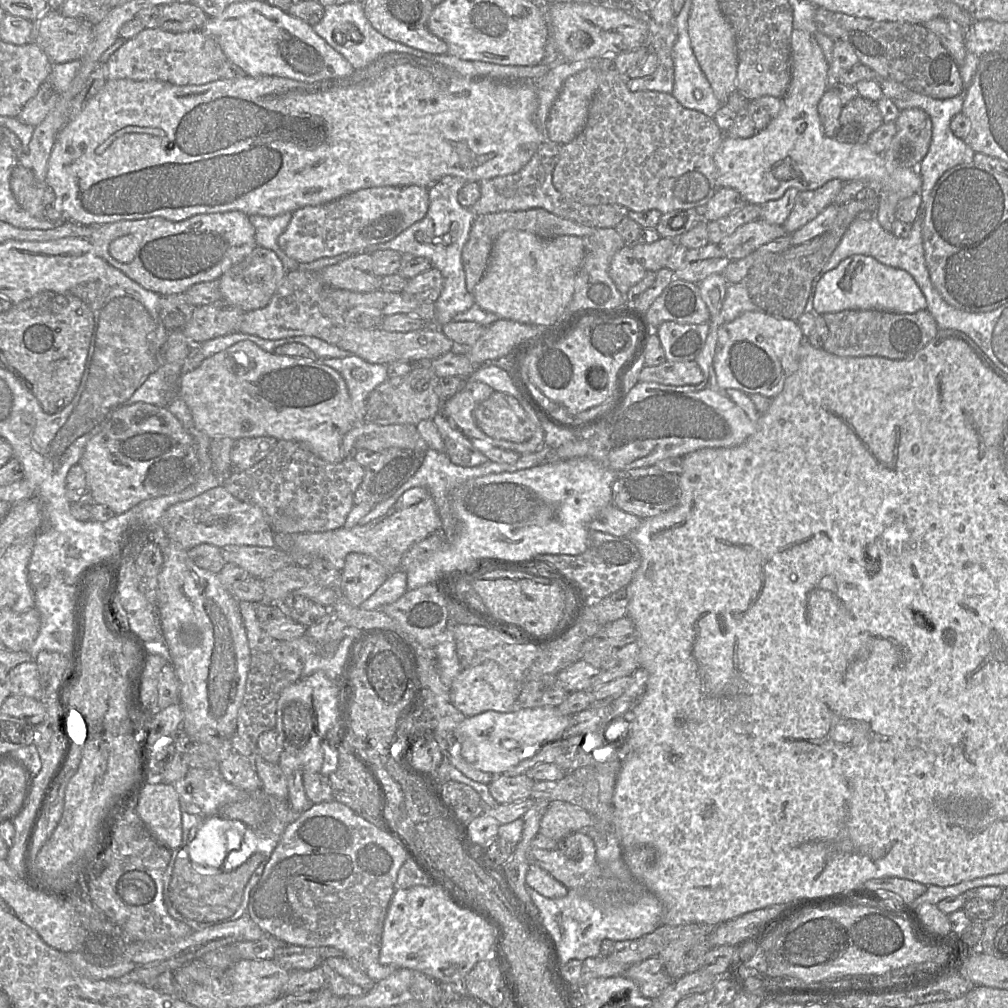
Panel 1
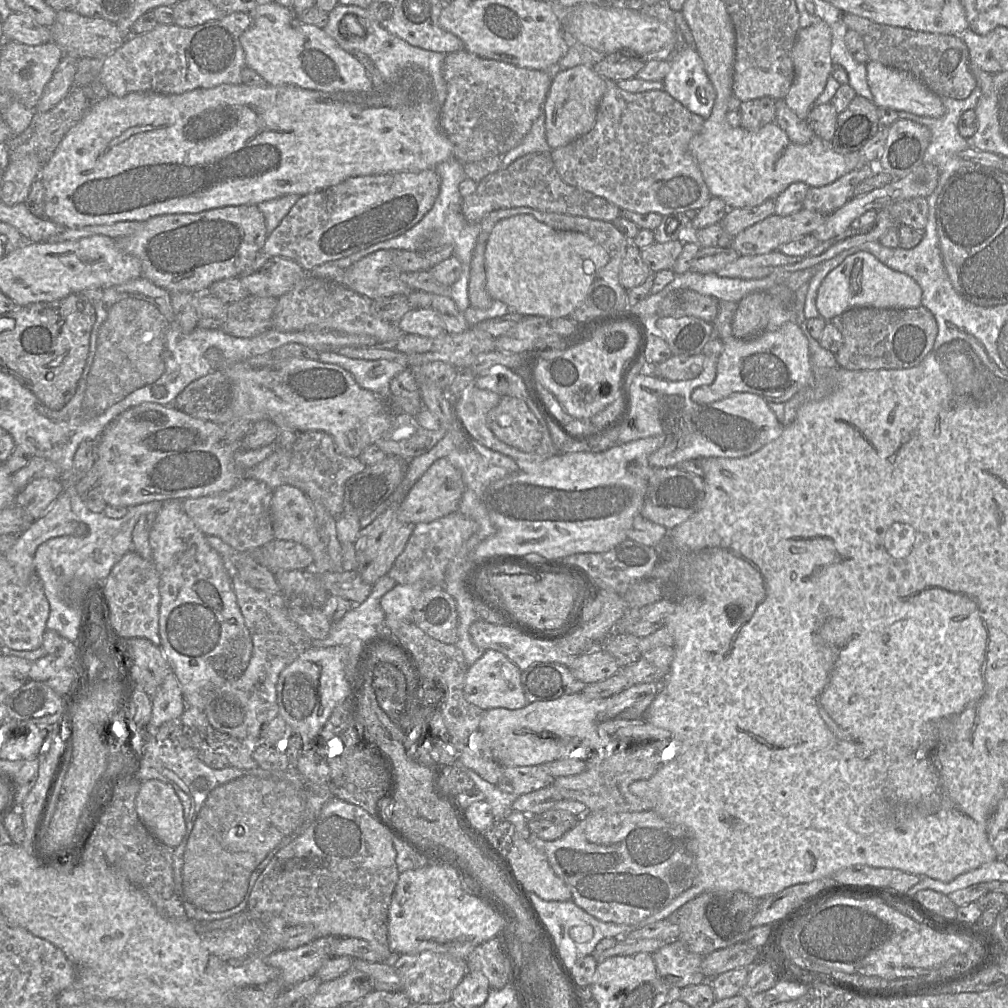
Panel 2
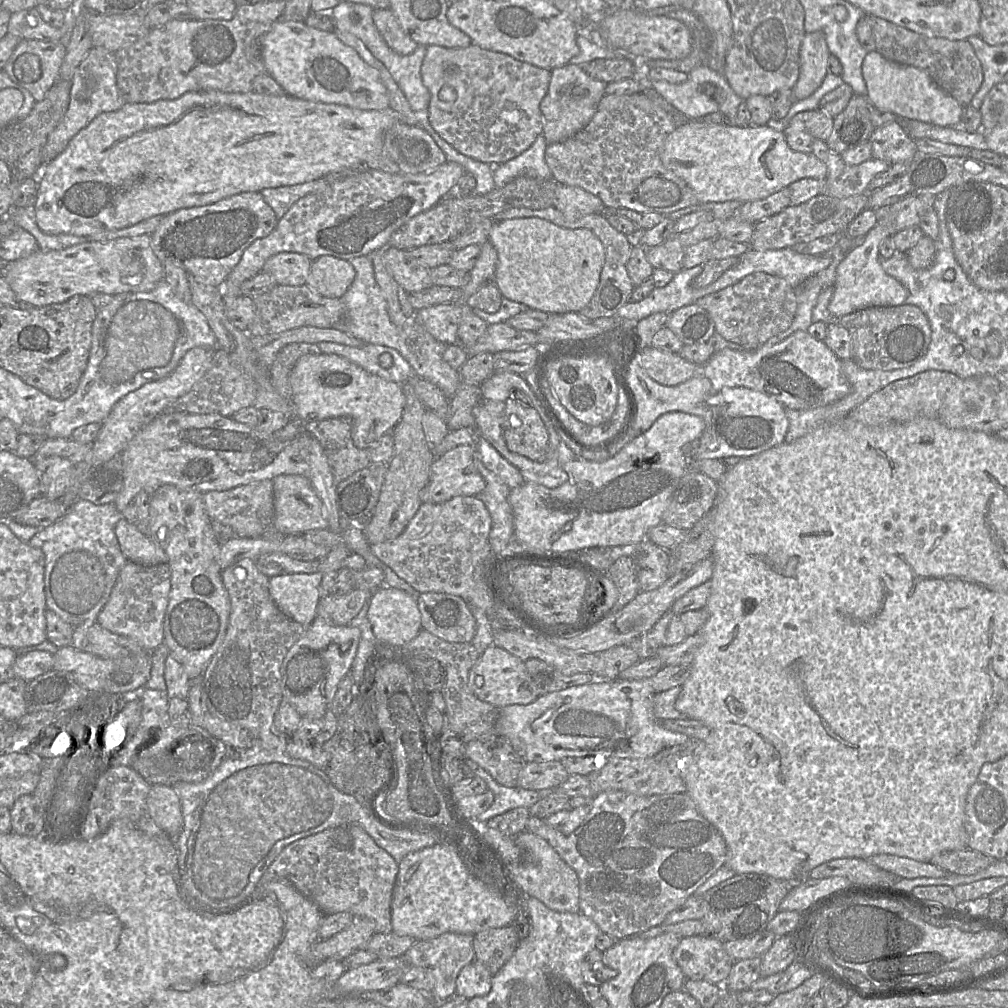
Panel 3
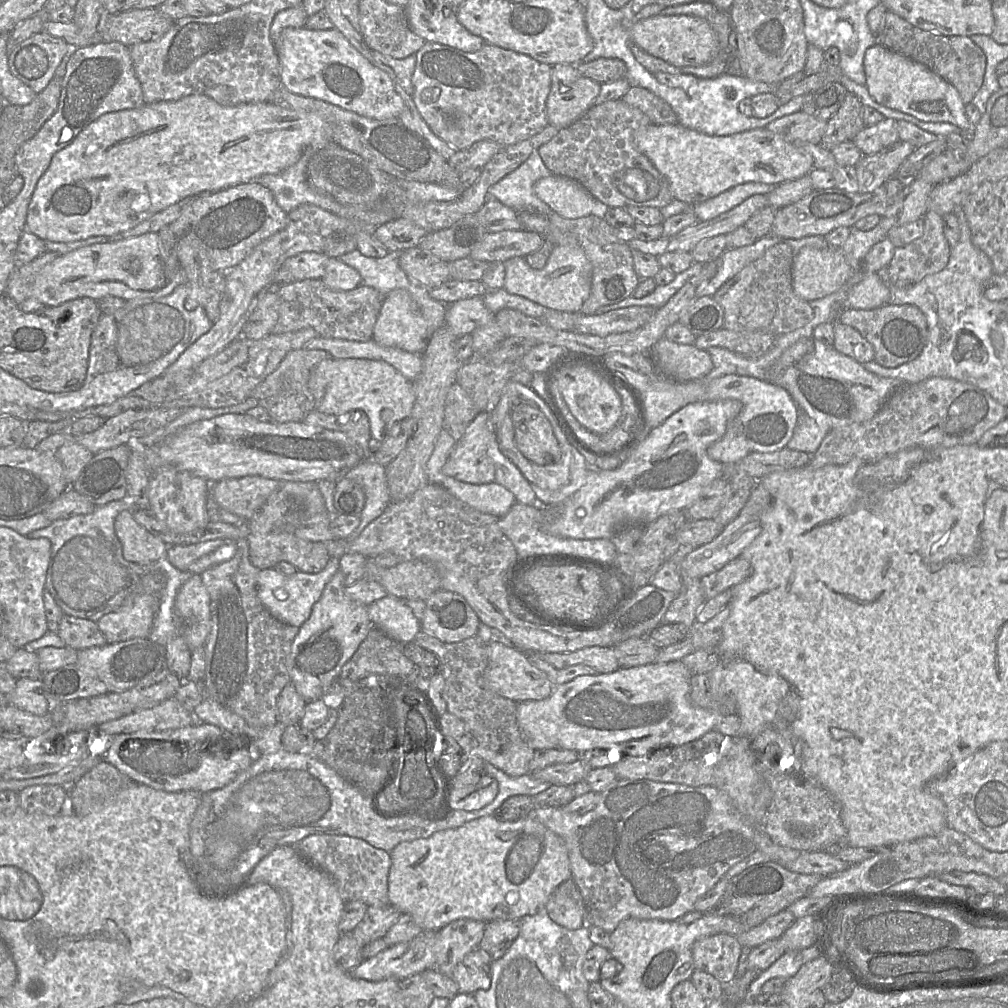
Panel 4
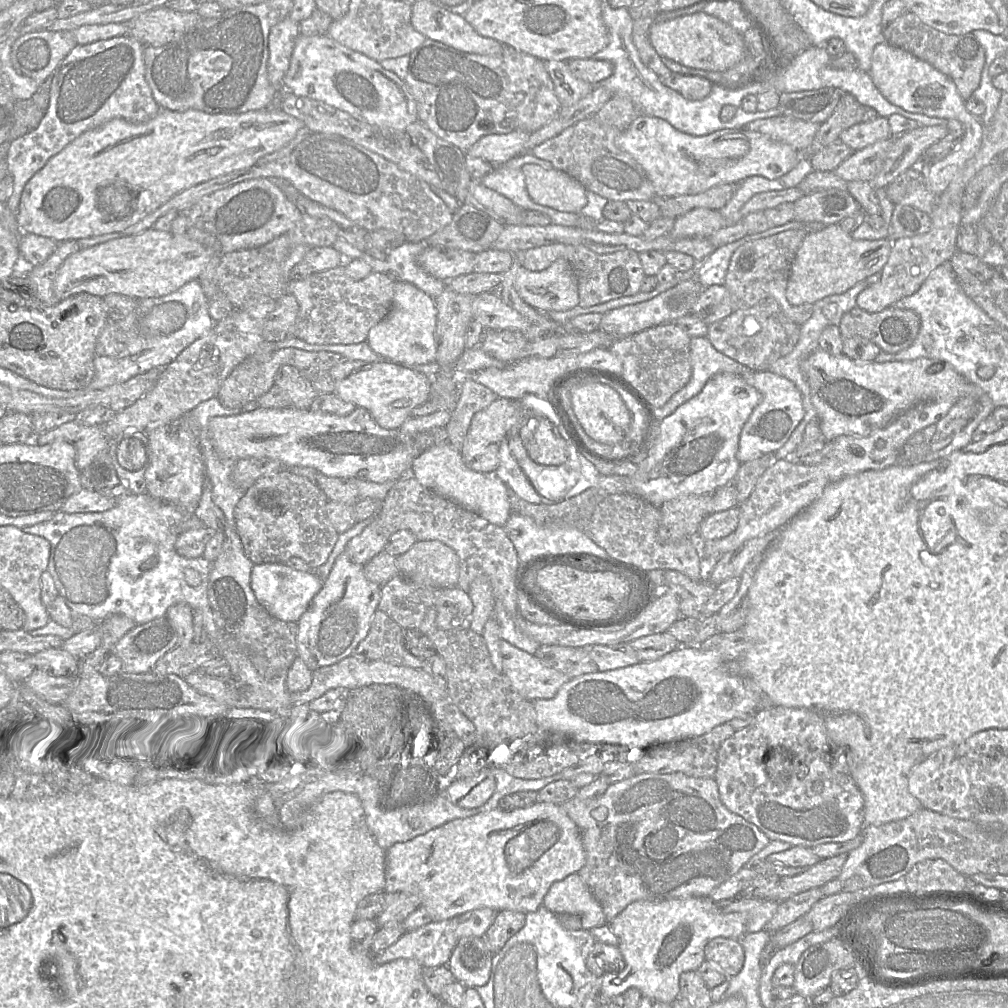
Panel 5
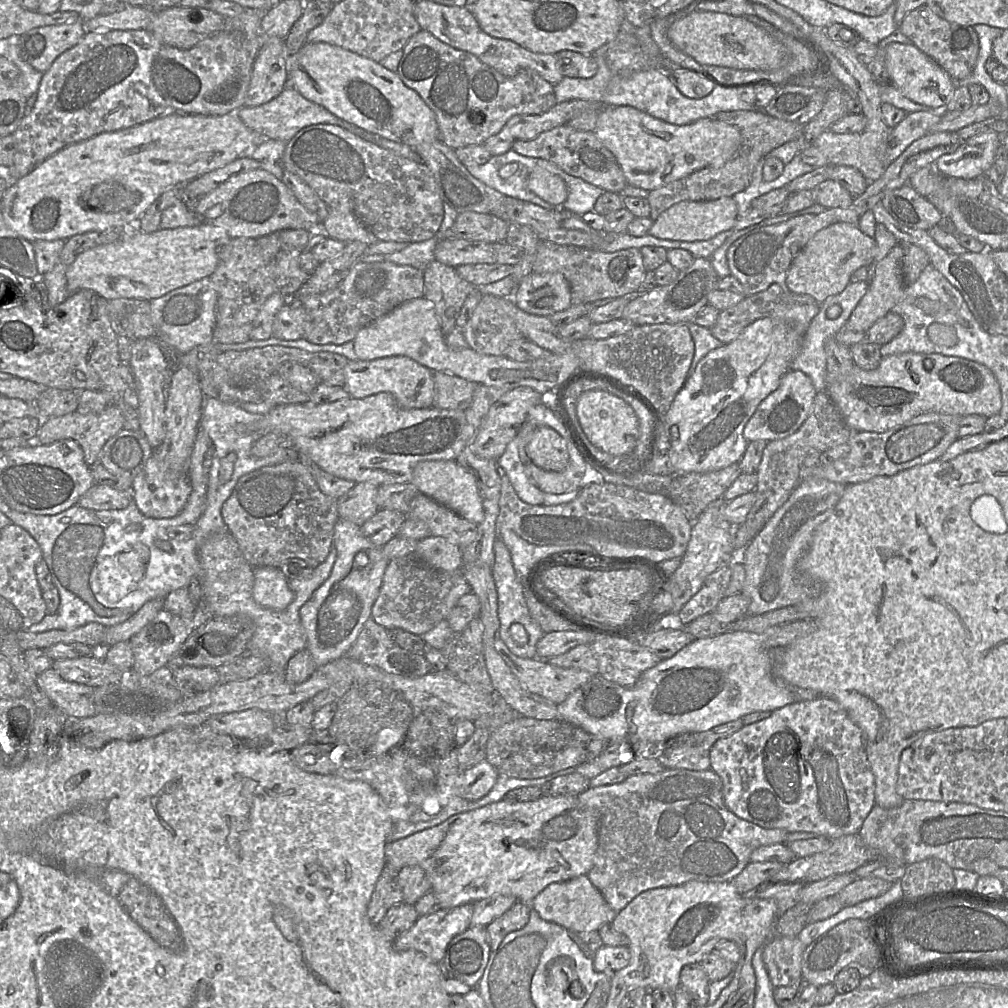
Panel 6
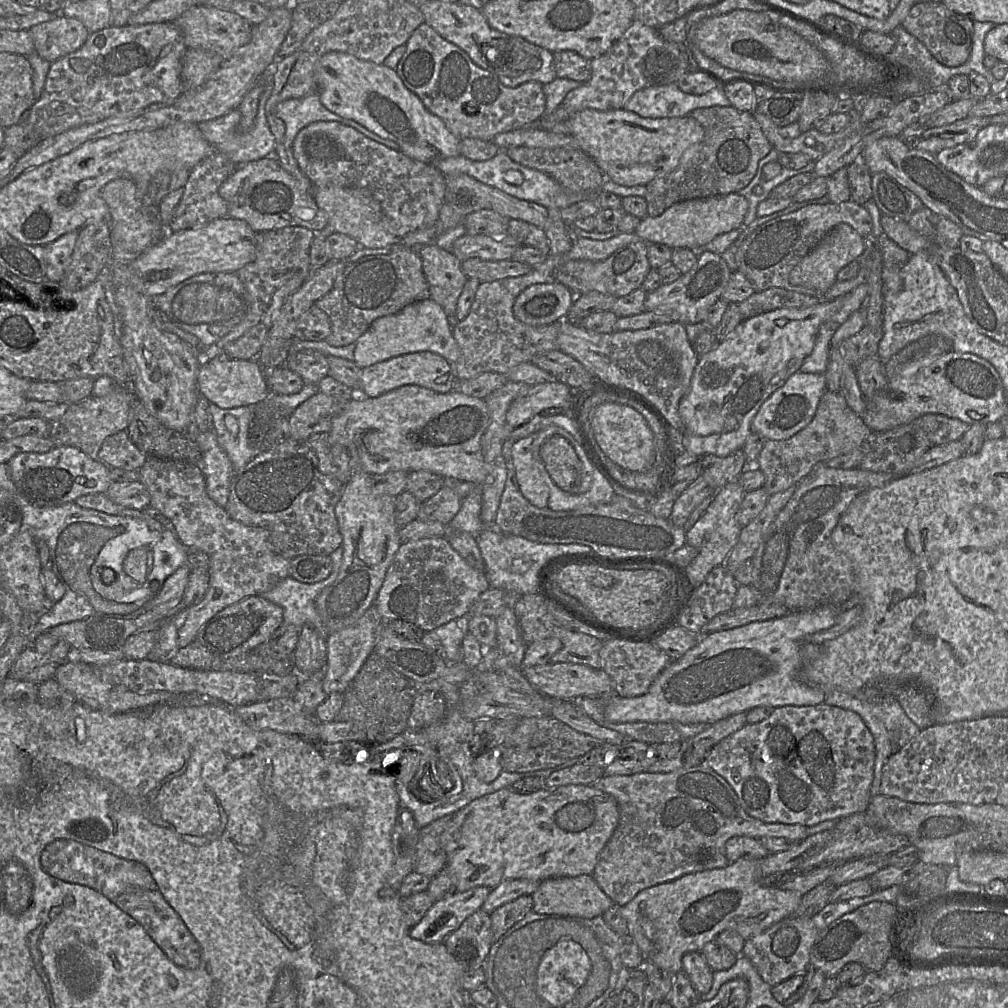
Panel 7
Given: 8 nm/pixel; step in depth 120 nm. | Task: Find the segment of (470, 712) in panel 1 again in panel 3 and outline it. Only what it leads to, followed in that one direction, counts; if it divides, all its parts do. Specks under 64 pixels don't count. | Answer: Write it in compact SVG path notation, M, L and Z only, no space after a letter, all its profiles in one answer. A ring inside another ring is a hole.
M495 645L487 647L472 666L469 687L480 700L498 708L511 704L529 704L538 698L530 689L525 662Z

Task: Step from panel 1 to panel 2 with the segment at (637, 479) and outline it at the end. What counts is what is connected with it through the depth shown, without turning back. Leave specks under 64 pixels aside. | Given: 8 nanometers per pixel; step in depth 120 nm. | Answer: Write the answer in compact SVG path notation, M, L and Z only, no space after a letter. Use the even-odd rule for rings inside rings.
M677 467L654 469L648 480L647 492L640 515L668 530L694 515L705 499L704 478Z

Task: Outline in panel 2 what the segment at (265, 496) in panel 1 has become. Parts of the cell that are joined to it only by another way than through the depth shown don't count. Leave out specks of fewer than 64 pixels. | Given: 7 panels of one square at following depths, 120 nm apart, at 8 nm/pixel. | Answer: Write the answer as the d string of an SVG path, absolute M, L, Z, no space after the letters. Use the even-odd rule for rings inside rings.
M322 431L300 433L289 449L278 447L265 460L244 471L243 480L259 480L272 490L281 485L291 485L303 491L311 501L319 501L334 517L343 514L343 498L346 482L367 467L358 457L340 454L333 438Z

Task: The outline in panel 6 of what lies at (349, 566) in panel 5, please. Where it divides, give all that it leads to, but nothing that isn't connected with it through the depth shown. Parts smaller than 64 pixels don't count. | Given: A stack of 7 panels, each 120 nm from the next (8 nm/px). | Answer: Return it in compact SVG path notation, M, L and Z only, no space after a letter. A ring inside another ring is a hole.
M337 520L333 543L336 547L336 561L331 575L300 610L307 637L306 649L318 667L341 658L356 642L364 624L371 618L389 564L382 547L374 545L362 533L361 526L348 520Z

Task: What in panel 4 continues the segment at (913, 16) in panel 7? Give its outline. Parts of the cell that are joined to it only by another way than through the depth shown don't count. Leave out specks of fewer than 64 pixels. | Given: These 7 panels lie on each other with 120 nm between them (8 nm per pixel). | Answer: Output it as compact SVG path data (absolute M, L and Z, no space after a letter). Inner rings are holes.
M888 11L884 17L882 44L885 48L927 66L935 74L952 84L965 105L980 90L986 70L986 56L968 36L944 36L913 26L897 14Z

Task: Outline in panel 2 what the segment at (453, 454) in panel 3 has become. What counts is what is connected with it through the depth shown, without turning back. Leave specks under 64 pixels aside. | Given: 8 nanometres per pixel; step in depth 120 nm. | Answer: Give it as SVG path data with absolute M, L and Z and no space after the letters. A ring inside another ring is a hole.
M446 458L438 459L410 489L399 507L398 519L403 523L415 525L447 516L458 510L464 490L465 484L460 470Z

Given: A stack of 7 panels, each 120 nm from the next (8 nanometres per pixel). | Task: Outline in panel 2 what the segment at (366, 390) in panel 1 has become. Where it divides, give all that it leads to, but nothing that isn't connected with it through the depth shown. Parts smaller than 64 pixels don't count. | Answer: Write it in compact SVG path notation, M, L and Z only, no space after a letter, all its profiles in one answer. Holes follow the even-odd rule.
M330 350L321 351L318 355L319 361L336 364L349 371L361 388L387 398L391 380L407 368L397 362L351 358Z

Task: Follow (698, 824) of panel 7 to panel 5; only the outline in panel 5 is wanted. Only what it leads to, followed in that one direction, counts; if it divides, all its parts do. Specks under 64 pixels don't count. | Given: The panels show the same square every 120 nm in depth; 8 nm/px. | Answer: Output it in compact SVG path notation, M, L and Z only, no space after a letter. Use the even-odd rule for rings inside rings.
M681 772L635 774L632 777L610 784L601 796L587 799L581 799L575 796L561 803L560 806L581 831L586 862L577 873L600 904L607 923L610 923L627 905L636 900L662 902L677 898L708 896L716 887L734 875L752 856L757 854L770 842L768 836L757 826L738 814L731 812L723 804L720 798L718 784L714 778L692 777Z

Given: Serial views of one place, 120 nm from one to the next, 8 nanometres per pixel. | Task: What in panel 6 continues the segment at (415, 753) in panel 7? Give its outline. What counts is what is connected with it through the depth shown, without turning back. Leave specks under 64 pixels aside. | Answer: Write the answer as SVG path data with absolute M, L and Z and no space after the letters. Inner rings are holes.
M457 748L442 758L419 759L405 749L392 749L378 756L351 754L333 775L347 780L361 780L368 783L381 797L391 818L392 826L389 842L439 825L449 817L483 807L504 799L505 794L519 787L542 786L558 776L570 774L575 767L550 774L548 778L512 778L499 774L493 788L478 800L467 800L460 795L461 770L457 760Z

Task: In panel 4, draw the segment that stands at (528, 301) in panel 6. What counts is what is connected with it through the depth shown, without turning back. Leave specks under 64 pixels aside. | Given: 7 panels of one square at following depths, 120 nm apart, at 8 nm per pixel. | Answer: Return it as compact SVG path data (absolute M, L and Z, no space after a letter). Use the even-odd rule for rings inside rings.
M556 245L542 269L532 268L525 257L513 257L504 262L507 292L523 296L546 308L563 312L579 313L591 292L593 267L582 247Z

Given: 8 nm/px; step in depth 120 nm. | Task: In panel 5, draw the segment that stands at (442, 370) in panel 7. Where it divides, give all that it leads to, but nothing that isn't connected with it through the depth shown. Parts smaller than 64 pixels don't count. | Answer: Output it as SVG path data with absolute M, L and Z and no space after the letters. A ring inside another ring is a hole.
M344 360L331 368L330 375L335 384L334 393L343 401L368 410L384 429L399 429L414 409L427 402L431 393L432 377L391 361Z

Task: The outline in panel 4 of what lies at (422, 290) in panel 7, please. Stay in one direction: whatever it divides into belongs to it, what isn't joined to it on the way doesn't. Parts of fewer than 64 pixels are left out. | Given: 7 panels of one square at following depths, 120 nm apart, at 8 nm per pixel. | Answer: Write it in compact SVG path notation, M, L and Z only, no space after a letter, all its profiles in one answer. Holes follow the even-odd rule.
M306 279L278 287L280 311L272 334L295 332L313 328L321 338L335 338L366 342L372 339L375 322L380 314L384 296L366 285L349 291L335 291L322 280Z

